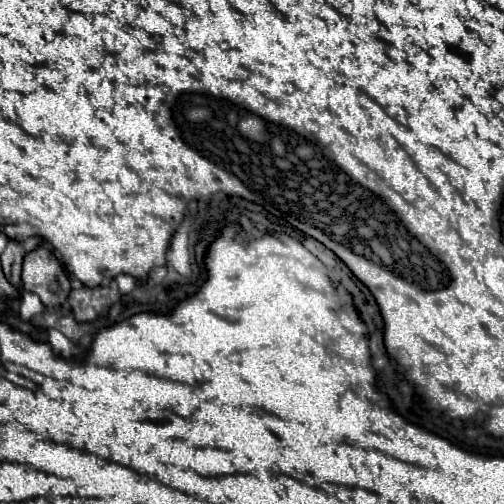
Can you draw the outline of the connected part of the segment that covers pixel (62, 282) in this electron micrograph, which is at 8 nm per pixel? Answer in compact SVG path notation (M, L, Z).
M46 247L26 253L22 263L22 285L26 291L36 293L46 309L60 307L70 293L64 267Z

